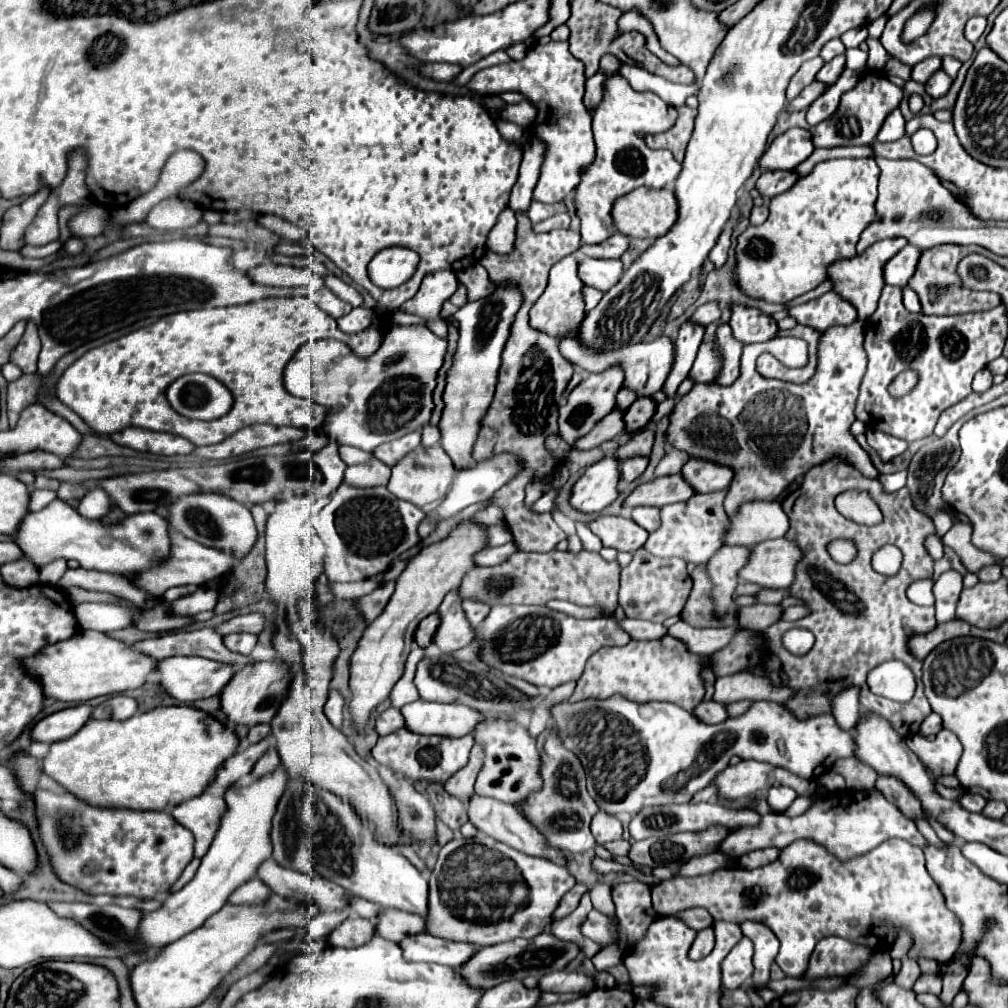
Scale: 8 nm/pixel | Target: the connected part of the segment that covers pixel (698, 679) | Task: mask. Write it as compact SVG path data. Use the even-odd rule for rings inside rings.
M670 634L656 640L630 640L626 646L608 646L592 654L570 698L606 700L614 694L620 694L622 698L638 704L672 702L690 712L706 694L702 680L702 672L706 668L712 668L710 656L690 652L682 640Z

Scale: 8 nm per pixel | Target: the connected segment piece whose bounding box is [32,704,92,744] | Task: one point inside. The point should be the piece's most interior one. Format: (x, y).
(63, 724)

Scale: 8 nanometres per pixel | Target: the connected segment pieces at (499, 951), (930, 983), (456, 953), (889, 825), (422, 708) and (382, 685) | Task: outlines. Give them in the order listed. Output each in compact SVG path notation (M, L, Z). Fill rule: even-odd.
M542 932L530 940L516 938L510 942L482 948L480 954L476 954L476 958L472 958L472 962L468 962L468 966L460 968L460 974L464 974L464 978L468 978L476 986L492 988L510 978L524 980L526 976L544 976L550 972L564 970L568 966L568 962L572 962L580 954L582 954L582 948L578 944L564 942L564 940L556 938L552 932Z
M922 974L914 984L916 992L940 994L940 988L942 988L942 976L940 974Z
M428 932L416 934L416 938L404 938L400 944L408 962L436 962L452 968L464 966L480 948L468 942L452 942L432 936Z
M878 788L840 790L826 792L824 796L812 800L812 806L802 816L789 818L781 813L762 815L756 826L744 826L734 830L724 840L724 846L720 846L720 850L740 858L742 854L748 854L758 848L784 848L794 840L812 840L824 846L838 860L846 862L850 858L870 852L872 848L880 846L884 840L890 838L902 838L914 846L920 846L922 850L928 846L926 838L920 834L916 824L908 822L908 818L904 818L904 814L900 814L900 810L896 810L896 806L888 802Z
M412 702L402 708L402 716L406 728L424 736L446 736L460 738L472 732L476 722L484 720L484 714L476 714L476 710L468 710L468 706L452 706L452 704L434 704L434 702Z
M462 520L458 522L450 534L444 538L444 540L438 540L438 542L432 542L424 548L418 550L418 554L412 556L412 560L408 562L408 566L404 568L404 572L398 576L396 580L396 590L388 602L388 606L384 608L384 612L366 628L364 632L364 638L360 640L358 644L358 650L354 652L352 656L352 664L350 664L350 716L356 724L358 730L362 730L362 726L366 724L370 712L388 698L392 686L398 682L398 678L402 676L404 672L404 662L410 654L410 646L414 642L414 630L418 626L418 622L422 618L426 618L428 614L436 612L436 608L440 606L440 602L444 600L444 596L450 592L450 590L456 590L462 582L462 578L466 576L468 570L472 570L476 564L474 564L474 556L482 550L488 548L488 526L486 524L480 524L476 520Z

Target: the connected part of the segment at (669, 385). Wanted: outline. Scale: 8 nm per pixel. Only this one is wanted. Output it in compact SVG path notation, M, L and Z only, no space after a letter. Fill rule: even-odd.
M684 322L678 330L678 336L674 338L674 364L672 372L664 382L664 394L674 398L680 382L688 376L688 370L692 368L692 362L696 360L698 346L702 344L704 326L694 326L690 322Z

